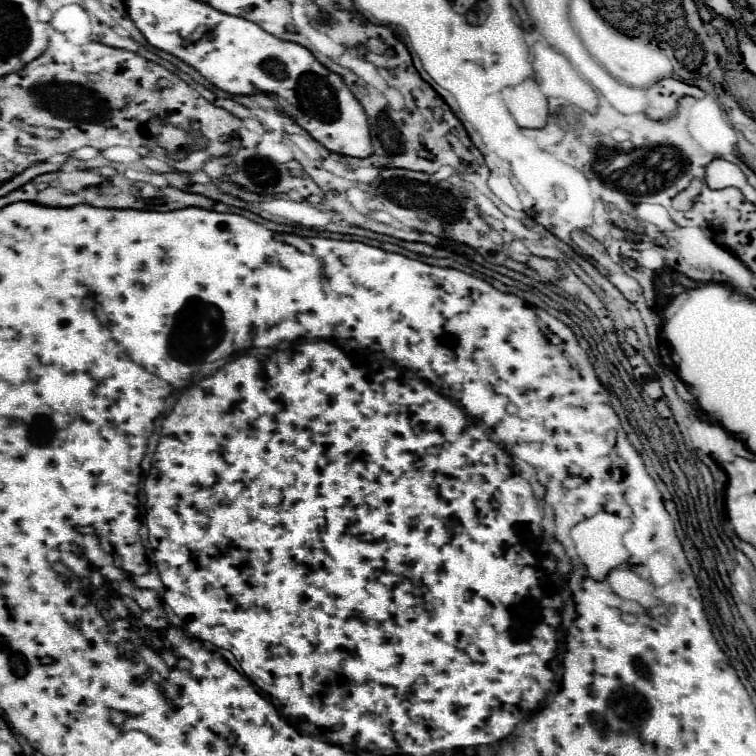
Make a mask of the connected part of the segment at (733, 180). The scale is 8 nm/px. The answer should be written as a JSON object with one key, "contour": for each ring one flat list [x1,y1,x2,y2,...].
{"contour":[[714,159,706,167,706,185,710,189,722,189,722,187,740,187,740,181,746,181,744,173,738,165,728,163,726,159]]}

